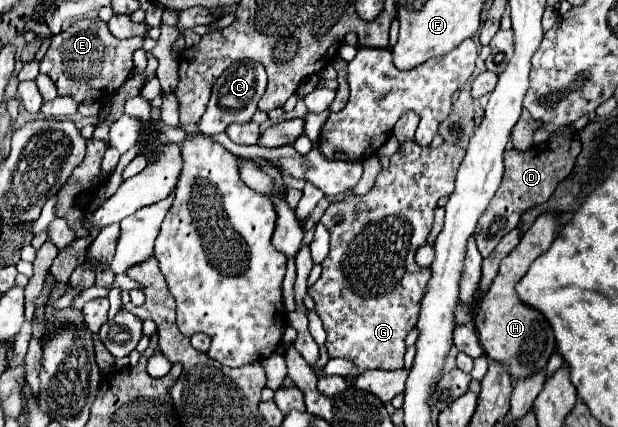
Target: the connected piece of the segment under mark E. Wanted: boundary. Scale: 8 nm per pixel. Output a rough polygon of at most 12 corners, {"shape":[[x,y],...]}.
{"shape":[[99,18],[53,36],[41,72],[77,102],[115,94],[143,36]]}

